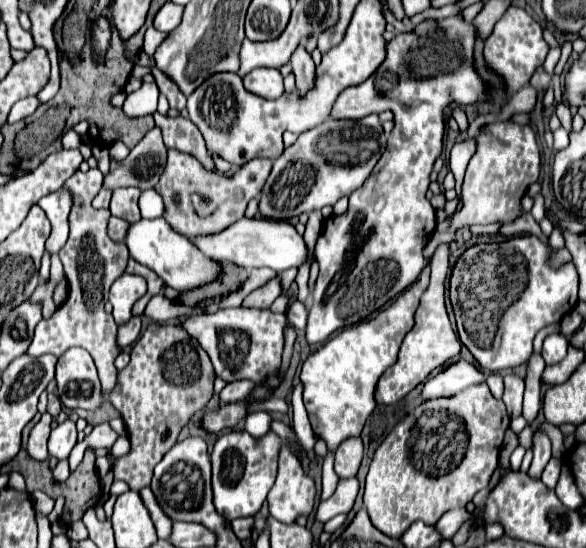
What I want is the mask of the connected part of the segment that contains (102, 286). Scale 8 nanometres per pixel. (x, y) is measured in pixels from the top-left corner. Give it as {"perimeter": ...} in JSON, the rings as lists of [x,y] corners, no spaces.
{"perimeter":[[[92,168],[90,172],[76,172],[68,182],[66,186],[72,188],[72,194],[74,194],[74,208],[70,212],[70,236],[68,236],[68,242],[64,244],[64,248],[60,250],[60,258],[62,258],[62,264],[64,264],[64,272],[66,272],[66,280],[68,280],[68,300],[54,312],[52,318],[48,320],[42,320],[38,326],[36,326],[36,332],[34,332],[34,338],[32,338],[32,344],[30,348],[26,350],[28,356],[42,356],[42,354],[54,354],[54,356],[60,356],[66,348],[70,346],[80,346],[84,350],[90,352],[90,356],[94,358],[94,364],[102,376],[102,388],[106,392],[106,398],[108,398],[108,392],[116,386],[116,374],[118,370],[114,368],[114,358],[120,354],[120,348],[116,344],[116,322],[110,314],[106,314],[104,310],[104,302],[108,300],[108,290],[112,286],[112,282],[124,274],[126,270],[126,262],[128,262],[128,248],[124,248],[124,244],[116,244],[112,240],[108,240],[108,234],[106,234],[106,226],[108,226],[108,218],[110,218],[110,212],[108,210],[94,210],[92,208],[92,198],[98,194],[100,186],[102,186],[102,172],[98,168]]]}

